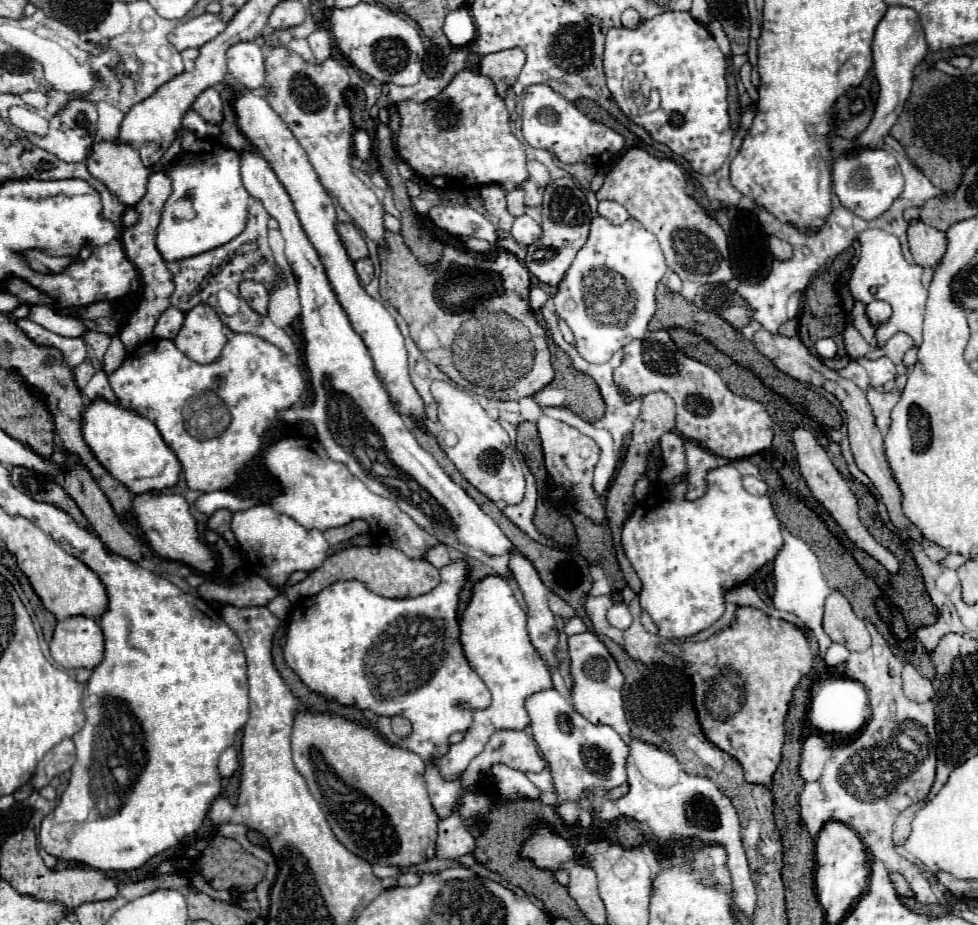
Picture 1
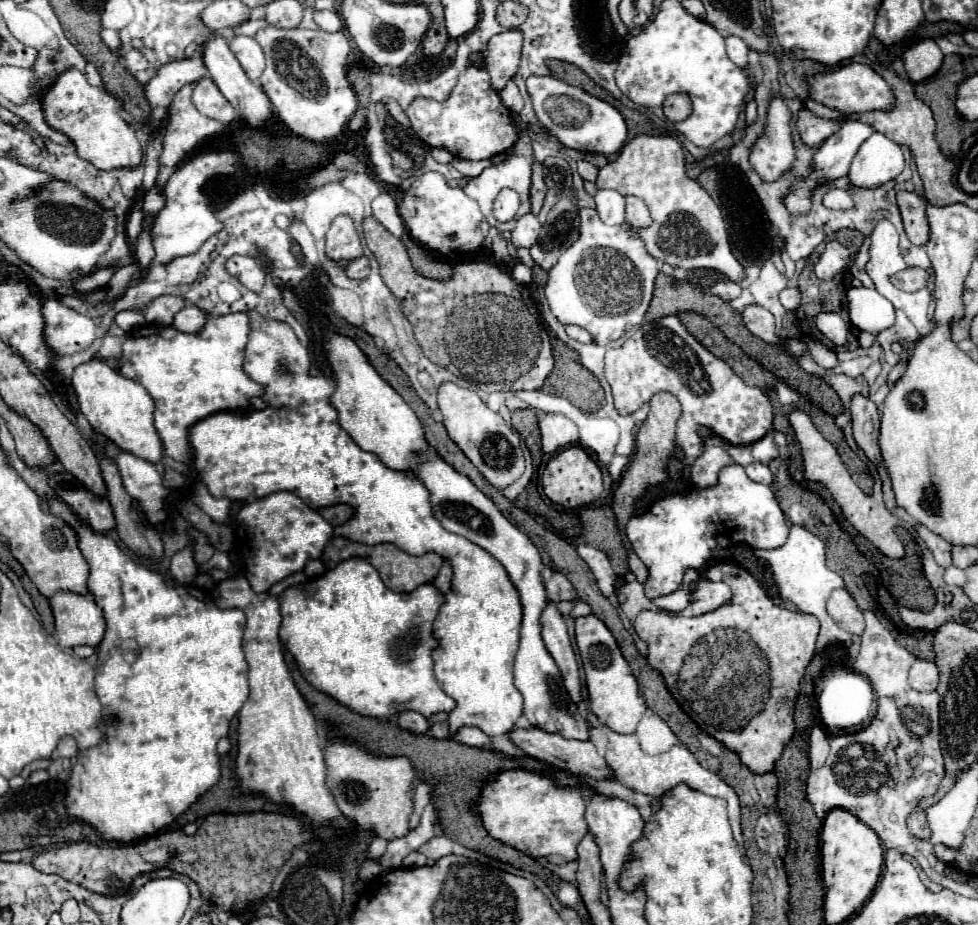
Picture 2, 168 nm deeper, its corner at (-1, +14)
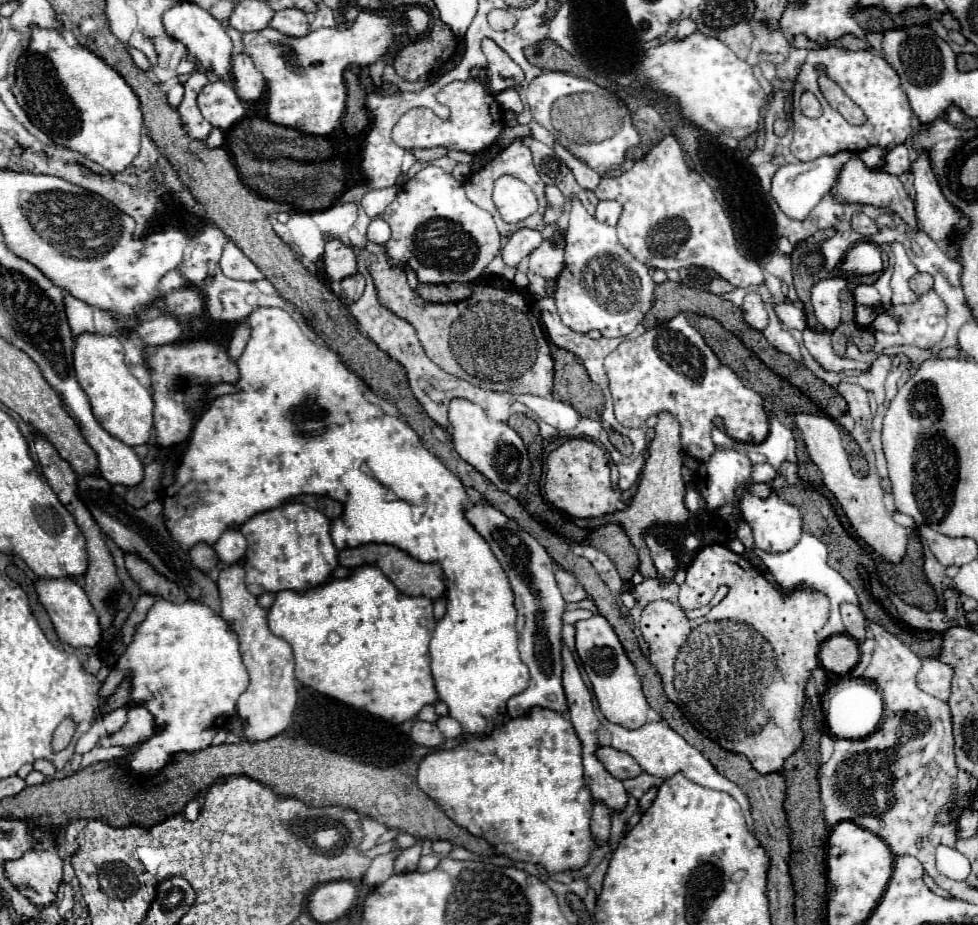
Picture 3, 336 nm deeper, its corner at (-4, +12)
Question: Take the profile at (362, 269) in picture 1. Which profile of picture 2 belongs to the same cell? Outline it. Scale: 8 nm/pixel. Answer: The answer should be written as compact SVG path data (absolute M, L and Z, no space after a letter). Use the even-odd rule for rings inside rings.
M358 257L346 265L346 275L350 279L364 279L368 277L368 273L370 273L370 265L366 257Z

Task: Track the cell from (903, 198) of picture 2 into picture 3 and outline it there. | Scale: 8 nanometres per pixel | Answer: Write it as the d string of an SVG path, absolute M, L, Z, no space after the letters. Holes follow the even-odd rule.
M857 157L851 159L851 163L847 163L847 167L843 167L843 175L839 175L839 187L835 187L833 195L835 195L837 201L849 201L849 203L865 203L865 205L875 205L875 207L887 207L887 209L895 211L913 231L919 229L915 203L909 197L909 193L905 191L903 183L895 175L887 175L887 173L879 173L879 171L867 171L867 167L863 167L863 163Z

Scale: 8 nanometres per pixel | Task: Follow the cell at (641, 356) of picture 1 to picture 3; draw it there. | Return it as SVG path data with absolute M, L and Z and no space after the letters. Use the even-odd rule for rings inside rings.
M683 313L659 327L647 329L635 339L623 341L607 355L605 371L615 401L615 417L621 425L641 427L647 417L667 409L681 423L683 449L699 461L707 461L715 451L711 441L715 417L723 419L726 433L738 441L761 443L769 433L769 415L763 409L761 395L747 389L741 379L715 357Z

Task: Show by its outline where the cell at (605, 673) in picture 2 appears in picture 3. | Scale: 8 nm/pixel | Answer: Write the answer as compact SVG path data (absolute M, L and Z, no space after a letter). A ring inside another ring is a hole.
M593 615L587 621L577 621L575 627L577 627L577 653L589 675L599 709L605 715L605 719L625 729L643 727L647 721L649 703L641 691L641 679L637 677L633 663L627 659L625 649L621 647L613 627L607 623L603 615Z

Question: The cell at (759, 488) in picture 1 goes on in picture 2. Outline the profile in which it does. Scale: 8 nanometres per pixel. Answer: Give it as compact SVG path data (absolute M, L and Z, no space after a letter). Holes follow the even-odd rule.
M756 461L756 463L750 463L750 465L744 467L744 469L746 469L746 475L748 475L752 481L756 481L756 483L766 483L766 485L772 483L772 473L770 473L768 465Z

